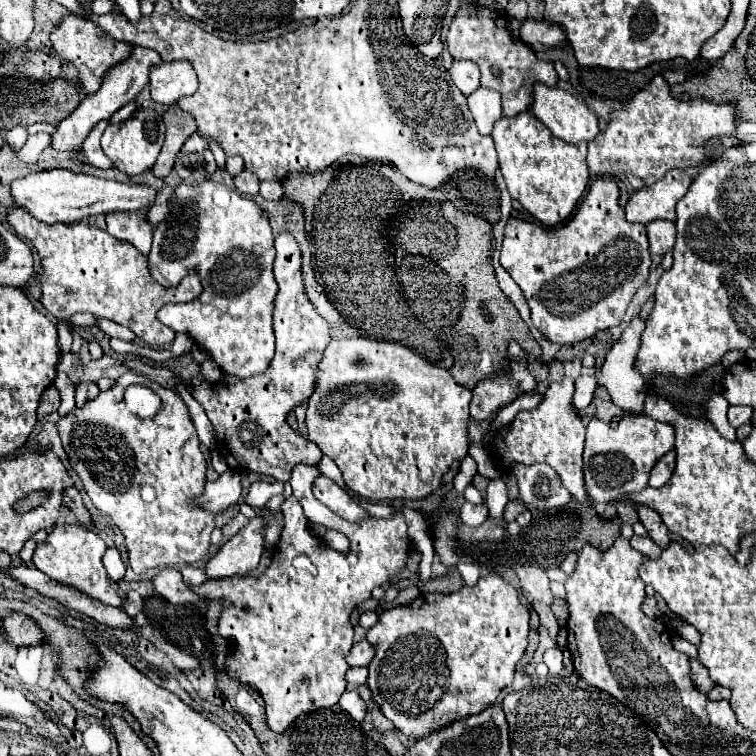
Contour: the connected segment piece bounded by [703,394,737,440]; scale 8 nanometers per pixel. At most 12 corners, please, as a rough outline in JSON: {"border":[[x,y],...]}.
{"border":[[713,394],[703,404],[707,418],[727,440],[737,430],[727,420],[729,402]]}

